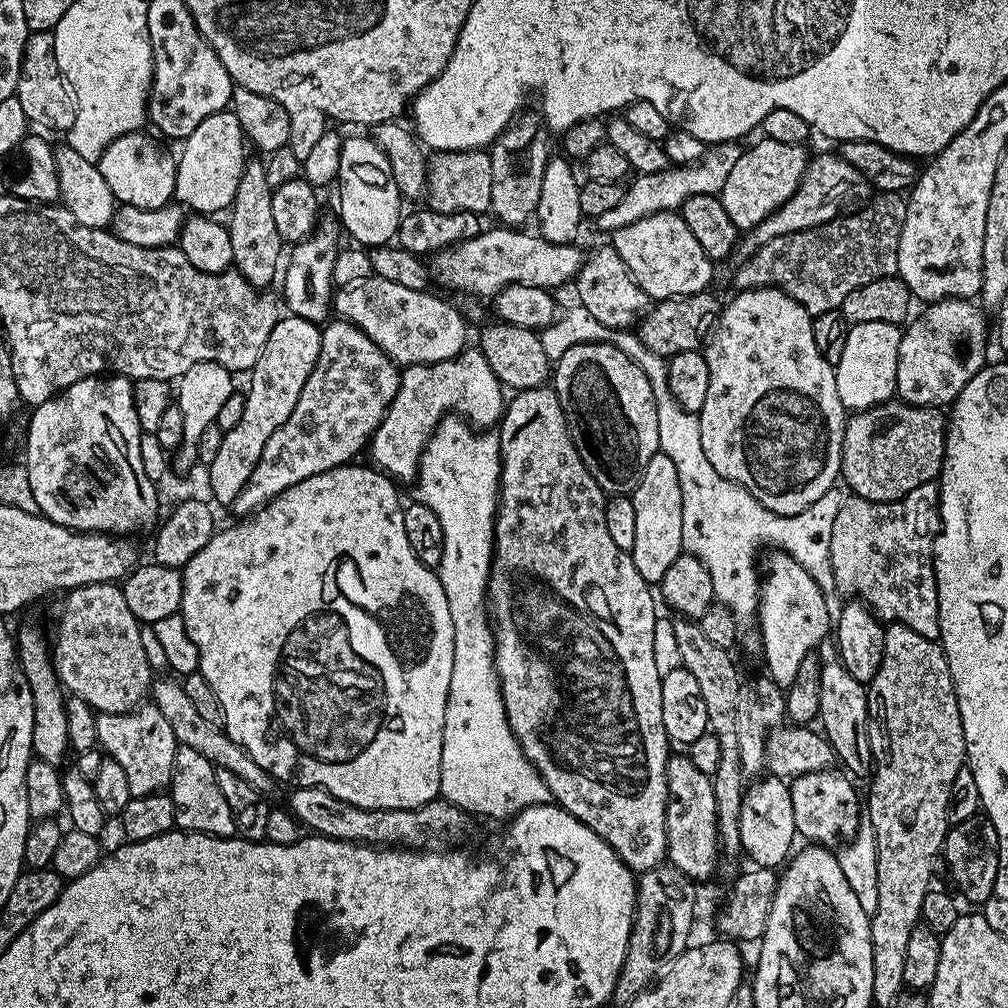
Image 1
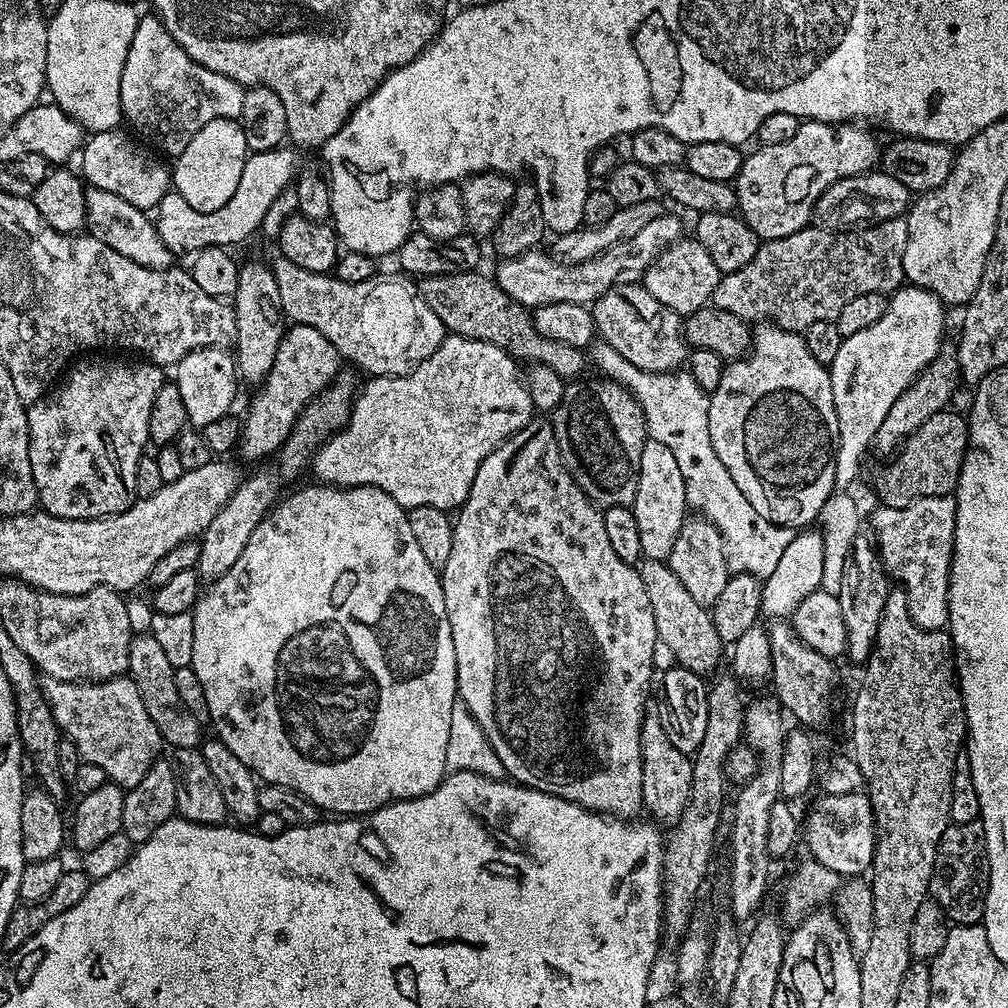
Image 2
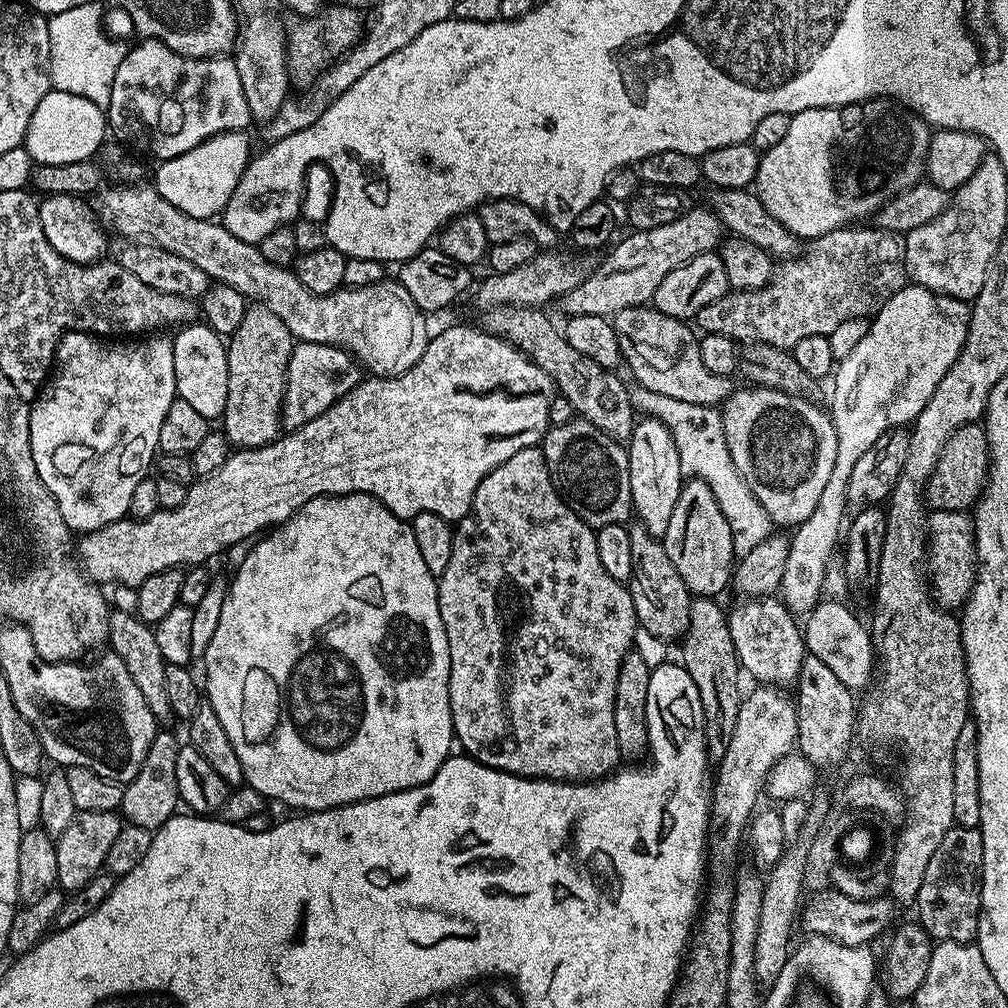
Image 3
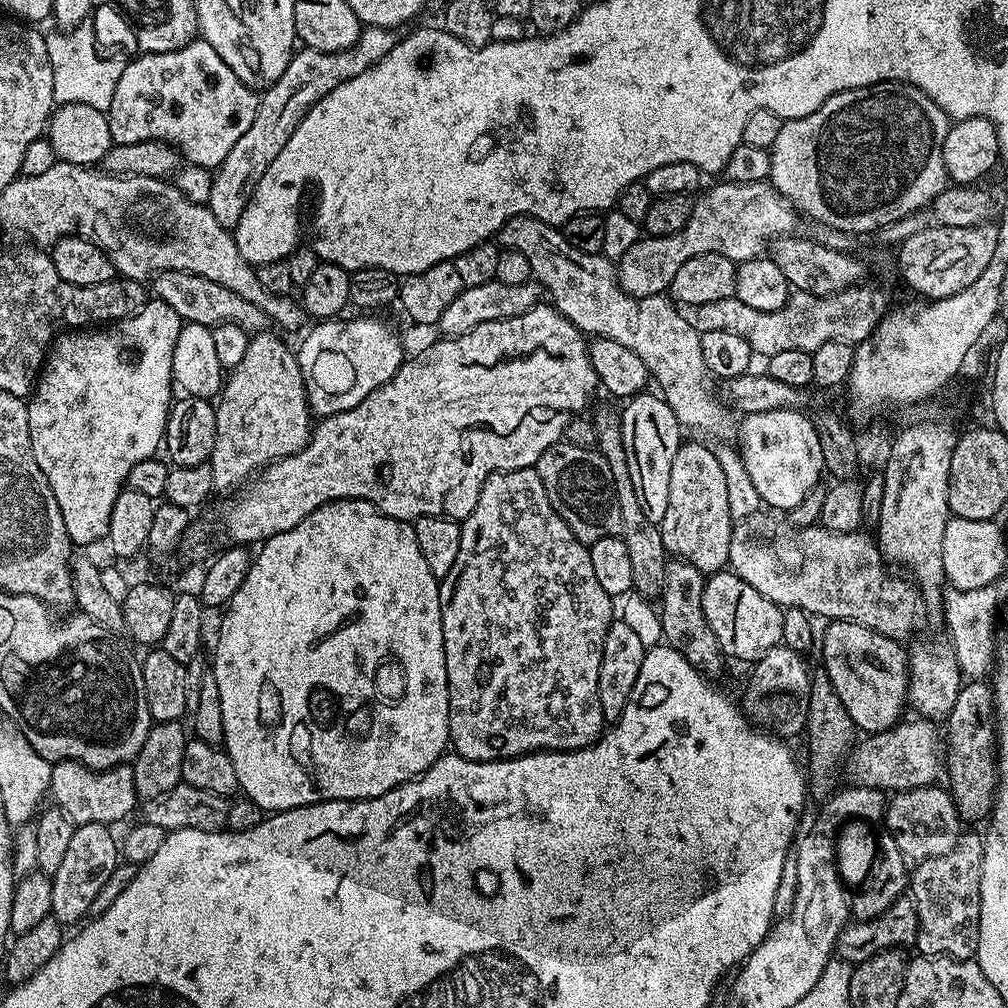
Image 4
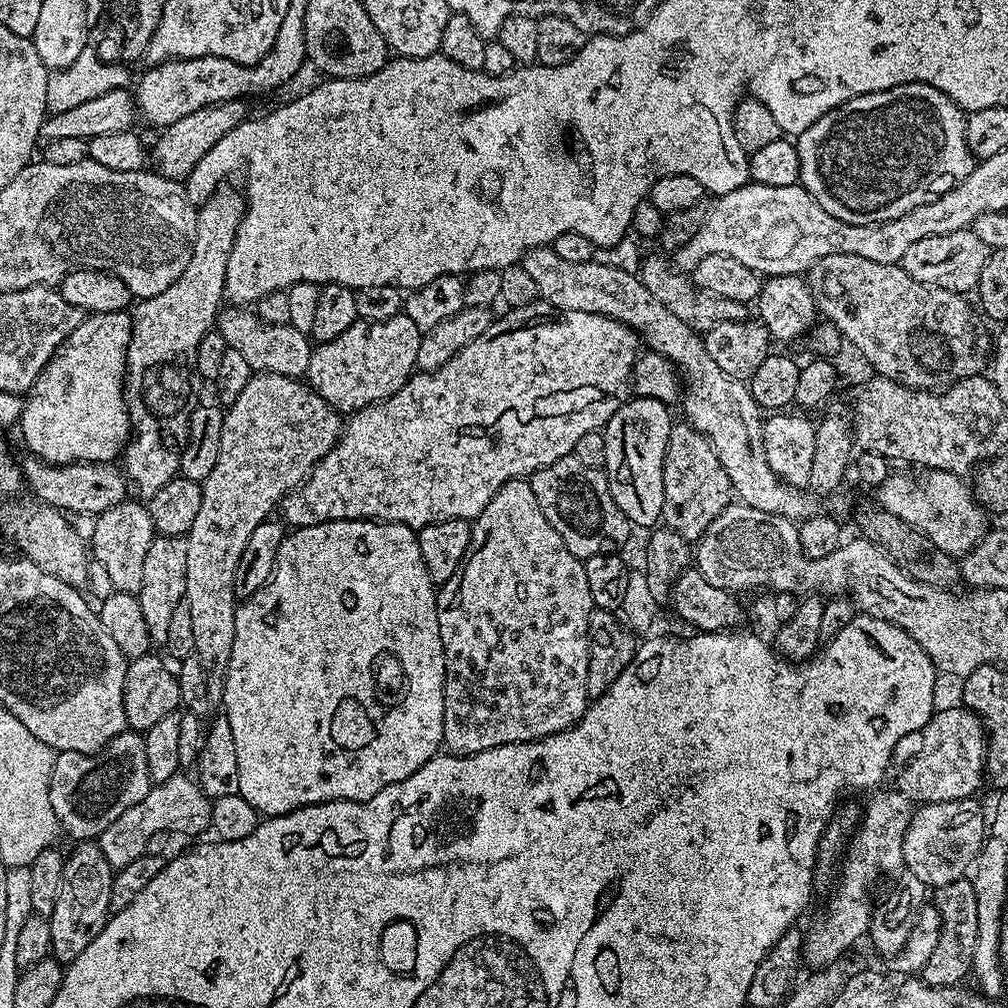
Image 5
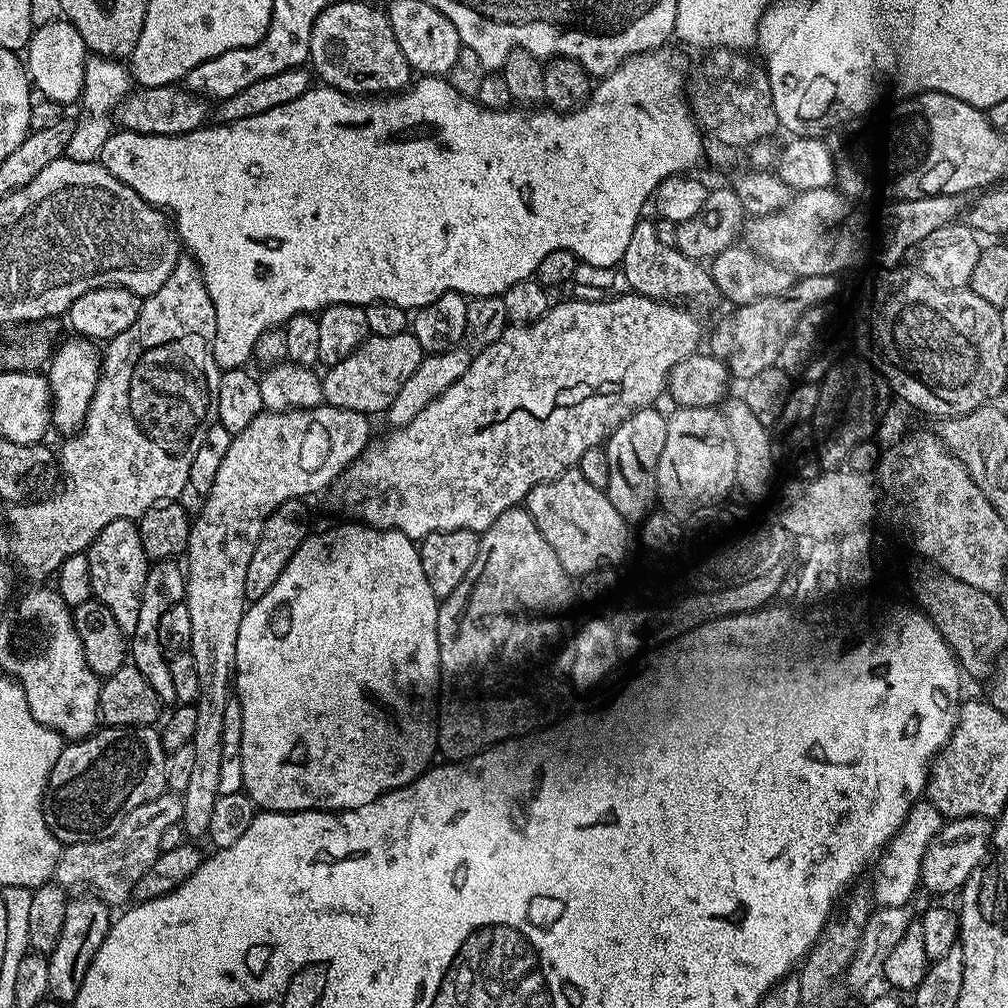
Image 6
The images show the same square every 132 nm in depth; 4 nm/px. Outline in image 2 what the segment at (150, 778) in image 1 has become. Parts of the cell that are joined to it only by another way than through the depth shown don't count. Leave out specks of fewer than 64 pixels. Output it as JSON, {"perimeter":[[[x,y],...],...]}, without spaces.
{"perimeter":[[[123,675],[95,682],[45,679],[42,687],[57,728],[77,747],[83,763],[102,766],[105,777],[125,790],[146,778],[146,770],[161,755],[162,741],[131,678]]]}

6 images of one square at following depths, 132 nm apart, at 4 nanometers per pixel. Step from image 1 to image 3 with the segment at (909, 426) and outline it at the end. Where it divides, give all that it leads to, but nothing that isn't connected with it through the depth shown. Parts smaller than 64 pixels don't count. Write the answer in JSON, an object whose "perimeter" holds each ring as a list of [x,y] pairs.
{"perimeter":[[[979,423],[954,430],[924,487],[927,507],[937,512],[968,512],[980,499],[988,482],[988,462],[988,439]]]}

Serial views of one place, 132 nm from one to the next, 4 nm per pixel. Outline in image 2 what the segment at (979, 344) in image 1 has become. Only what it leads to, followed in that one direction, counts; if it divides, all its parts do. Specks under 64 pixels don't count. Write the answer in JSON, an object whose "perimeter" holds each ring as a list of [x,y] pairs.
{"perimeter":[[[947,354],[937,356],[930,367],[922,370],[920,377],[908,387],[902,394],[902,398],[898,398],[894,406],[890,406],[890,414],[882,418],[882,426],[878,426],[876,431],[874,452],[880,456],[888,456],[884,458],[895,457],[903,449],[908,437],[914,434],[914,430],[918,430],[918,426],[926,422],[926,418],[934,418],[934,414],[945,411],[951,405],[948,403],[956,392],[956,383],[959,385],[961,380],[957,357],[947,356]]]}

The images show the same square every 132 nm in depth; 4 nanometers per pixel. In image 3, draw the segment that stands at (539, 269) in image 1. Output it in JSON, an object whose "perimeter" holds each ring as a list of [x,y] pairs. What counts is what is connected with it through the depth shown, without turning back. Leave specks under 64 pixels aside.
{"perimeter":[[[689,207],[681,216],[674,218],[674,222],[670,222],[666,226],[654,226],[654,230],[642,230],[641,232],[633,231],[632,236],[626,237],[621,244],[613,243],[611,245],[611,248],[613,247],[612,253],[601,264],[599,261],[588,273],[588,277],[578,286],[574,286],[574,290],[561,296],[558,300],[558,306],[564,311],[565,317],[590,314],[591,316],[612,318],[617,312],[627,308],[639,308],[647,305],[652,299],[654,290],[658,290],[658,286],[662,286],[662,278],[666,278],[666,274],[670,274],[670,270],[682,266],[698,253],[713,251],[721,243],[720,232],[722,233],[720,221],[707,207]]]}

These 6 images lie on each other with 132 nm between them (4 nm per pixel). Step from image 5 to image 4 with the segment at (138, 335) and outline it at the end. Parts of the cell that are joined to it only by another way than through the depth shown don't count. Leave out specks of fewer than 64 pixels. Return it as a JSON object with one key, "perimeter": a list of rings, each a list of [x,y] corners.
{"perimeter":[[[365,27],[358,42],[341,52],[319,52],[305,47],[293,51],[282,78],[259,93],[258,114],[254,114],[254,122],[250,122],[246,134],[234,142],[234,150],[230,150],[219,168],[215,169],[206,207],[214,218],[218,218],[221,226],[232,230],[239,225],[258,182],[262,182],[262,178],[272,169],[274,158],[282,154],[282,146],[290,142],[290,134],[294,134],[305,114],[318,101],[326,98],[330,90],[342,86],[342,82],[350,82],[350,78],[358,78],[362,70],[370,70],[370,66],[386,58],[386,54],[394,50],[397,39],[397,33],[391,28]]]}

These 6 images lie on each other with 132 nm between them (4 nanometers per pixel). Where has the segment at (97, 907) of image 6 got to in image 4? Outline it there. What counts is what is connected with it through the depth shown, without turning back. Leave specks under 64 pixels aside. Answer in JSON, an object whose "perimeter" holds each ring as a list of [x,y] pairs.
{"perimeter":[[[81,824],[74,830],[74,838],[70,838],[62,866],[58,866],[56,873],[51,876],[51,916],[61,926],[79,925],[91,913],[94,898],[98,898],[98,890],[106,886],[106,878],[114,874],[118,863],[118,840],[112,837],[112,832],[113,829],[106,824]]]}

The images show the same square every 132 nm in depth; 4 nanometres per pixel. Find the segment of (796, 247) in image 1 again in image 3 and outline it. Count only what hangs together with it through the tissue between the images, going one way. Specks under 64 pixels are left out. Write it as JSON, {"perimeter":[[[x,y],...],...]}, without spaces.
{"perimeter":[[[868,226],[835,228],[830,234],[822,234],[817,240],[807,241],[805,248],[808,249],[805,252],[803,249],[793,259],[783,261],[773,271],[770,280],[758,290],[729,290],[722,298],[710,302],[710,306],[702,306],[702,310],[698,310],[694,318],[695,327],[701,333],[722,334],[737,342],[769,344],[790,350],[798,342],[802,342],[802,338],[828,337],[850,318],[871,317],[906,283],[904,245],[899,235],[884,232],[879,226],[864,227]]]}

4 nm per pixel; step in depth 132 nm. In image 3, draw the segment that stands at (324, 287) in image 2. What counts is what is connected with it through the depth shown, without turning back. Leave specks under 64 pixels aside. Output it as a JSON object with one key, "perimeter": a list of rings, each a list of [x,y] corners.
{"perimeter":[[[120,186],[124,188],[112,188],[100,200],[98,216],[109,229],[113,228],[118,235],[124,236],[125,241],[153,244],[155,248],[166,250],[170,254],[178,254],[178,258],[186,258],[186,262],[194,262],[198,270],[208,275],[209,281],[217,284],[225,284],[234,290],[238,290],[249,301],[264,304],[290,330],[290,334],[297,341],[306,344],[332,344],[335,348],[343,348],[352,353],[353,357],[365,369],[369,368],[372,376],[400,376],[410,366],[422,358],[430,339],[425,313],[420,311],[414,301],[404,293],[404,287],[399,282],[390,282],[385,278],[374,286],[362,288],[340,287],[334,294],[319,296],[310,294],[302,282],[298,282],[295,271],[291,267],[283,268],[274,262],[266,262],[262,258],[259,247],[253,243],[242,242],[242,238],[234,238],[230,230],[226,230],[223,223],[215,219],[199,220],[188,217],[182,210],[176,209],[162,198],[152,186],[147,188],[130,188],[134,186]]]}

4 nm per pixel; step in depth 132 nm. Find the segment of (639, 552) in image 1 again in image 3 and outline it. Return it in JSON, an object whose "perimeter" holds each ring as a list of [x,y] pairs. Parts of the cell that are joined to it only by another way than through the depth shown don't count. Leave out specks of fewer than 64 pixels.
{"perimeter":[[[640,418],[633,423],[632,435],[626,441],[628,465],[630,466],[630,490],[635,519],[652,536],[663,538],[666,526],[670,526],[670,514],[674,514],[674,502],[682,483],[682,473],[678,462],[678,450],[674,438],[662,422],[651,418]]]}

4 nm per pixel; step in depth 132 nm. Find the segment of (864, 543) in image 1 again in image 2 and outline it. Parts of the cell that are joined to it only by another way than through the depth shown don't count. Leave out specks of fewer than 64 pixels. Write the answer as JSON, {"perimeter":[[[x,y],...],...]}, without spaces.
{"perimeter":[[[955,495],[922,498],[905,508],[880,506],[877,509],[872,516],[871,531],[884,571],[903,587],[908,609],[918,627],[931,632],[947,629],[948,587],[956,529]]]}

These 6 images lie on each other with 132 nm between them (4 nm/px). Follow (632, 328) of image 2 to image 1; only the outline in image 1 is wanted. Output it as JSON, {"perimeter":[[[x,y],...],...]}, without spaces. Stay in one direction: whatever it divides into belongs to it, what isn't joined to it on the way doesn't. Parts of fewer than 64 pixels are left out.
{"perimeter":[[[610,246],[587,253],[584,263],[580,265],[580,273],[576,275],[574,287],[580,299],[577,300],[579,307],[590,310],[602,326],[631,329],[650,307],[649,296],[638,286],[626,262],[622,262],[620,255]]]}

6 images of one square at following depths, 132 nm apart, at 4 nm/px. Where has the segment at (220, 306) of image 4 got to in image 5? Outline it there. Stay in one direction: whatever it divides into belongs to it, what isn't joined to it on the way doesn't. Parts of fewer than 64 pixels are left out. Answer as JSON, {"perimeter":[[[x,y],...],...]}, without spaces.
{"perimeter":[[[228,306],[219,313],[218,332],[225,345],[238,350],[238,354],[242,354],[242,358],[246,358],[246,362],[250,362],[250,366],[256,372],[273,372],[297,378],[307,377],[314,344],[305,333],[293,328],[291,324],[262,322],[255,311],[247,307]]]}

